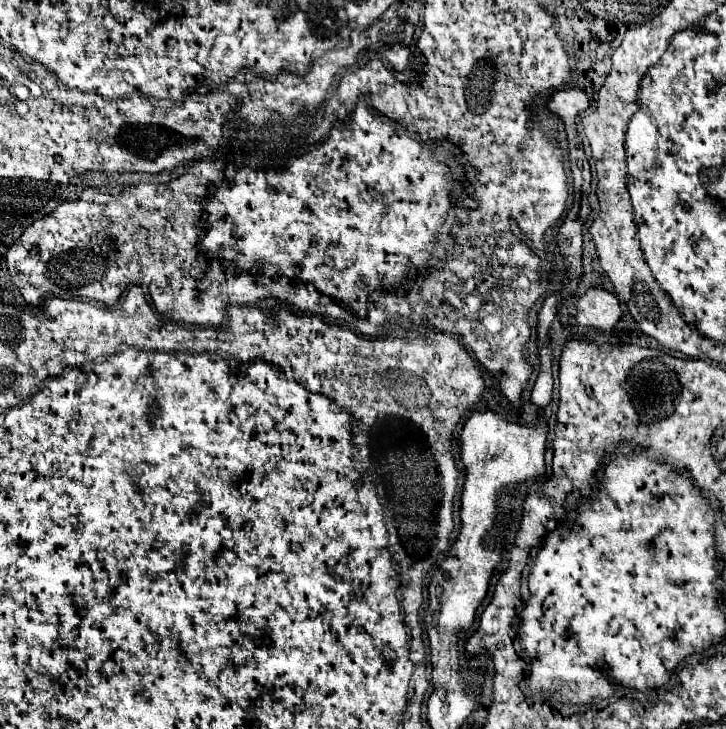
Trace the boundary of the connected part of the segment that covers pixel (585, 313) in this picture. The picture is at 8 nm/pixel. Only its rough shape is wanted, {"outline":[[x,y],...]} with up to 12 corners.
{"outline":[[589,288],[575,302],[577,322],[609,332],[621,318],[619,300]]}

